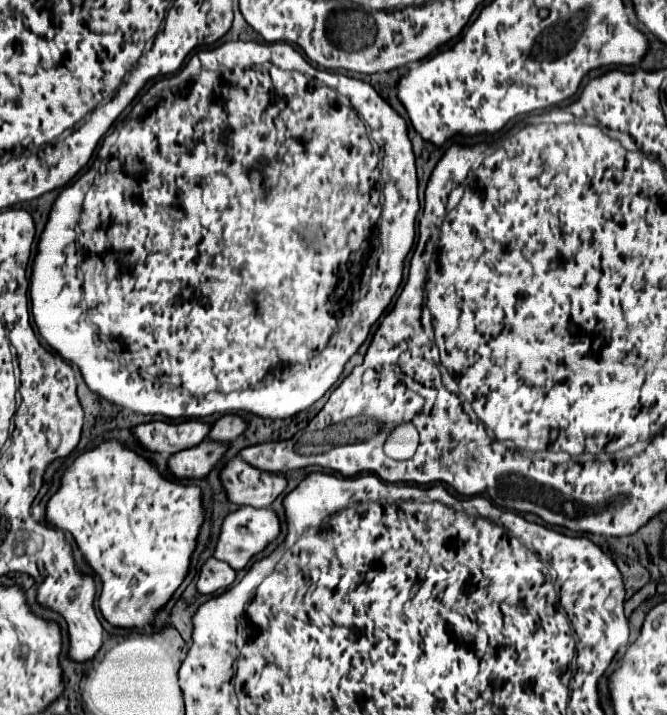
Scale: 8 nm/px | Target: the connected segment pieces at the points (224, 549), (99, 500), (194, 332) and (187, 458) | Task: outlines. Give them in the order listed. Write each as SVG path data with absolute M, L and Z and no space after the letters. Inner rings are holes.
M240 507L234 513L228 513L222 521L218 543L214 549L214 557L218 561L226 561L232 565L232 569L244 569L248 561L260 553L276 535L280 533L280 521L274 511L270 509L254 509L254 507Z
M112 439L82 453L72 467L64 471L62 487L48 501L46 517L56 527L74 535L84 559L90 563L92 571L102 577L98 607L104 619L116 627L135 629L152 625L154 613L172 597L188 573L190 555L205 520L205 511L198 487L176 485L164 479L150 461Z
M228 41L222 43L216 49L202 49L198 51L184 69L178 73L164 77L156 81L142 97L140 101L132 107L132 111L124 117L120 123L120 129L116 127L112 137L106 137L102 149L98 151L96 159L90 171L84 173L78 181L68 185L58 199L54 201L46 227L40 235L36 257L32 263L32 275L30 275L30 299L32 299L32 315L38 327L40 337L52 347L64 361L76 365L82 373L84 383L88 385L90 391L100 395L102 399L120 405L132 413L142 413L142 415L164 415L168 419L188 419L188 417L210 417L210 415L226 415L226 413L250 413L256 417L266 417L266 419L286 419L292 417L308 407L312 407L340 377L346 361L358 351L358 347L366 341L370 327L378 321L378 317L386 311L390 305L392 297L398 291L398 285L402 281L402 267L404 259L414 243L414 221L416 213L420 209L418 203L418 177L416 177L416 159L412 153L412 143L408 139L408 125L406 121L380 97L380 93L370 85L354 77L346 77L334 71L324 71L312 67L292 45L288 43L254 43L254 41ZM370 139L378 143L380 149L374 149L370 145ZM212 391L226 393L226 397L204 397Z
M206 439L200 445L184 449L174 457L170 457L168 471L176 479L202 479L220 461L224 453L226 453L224 443L214 443Z

